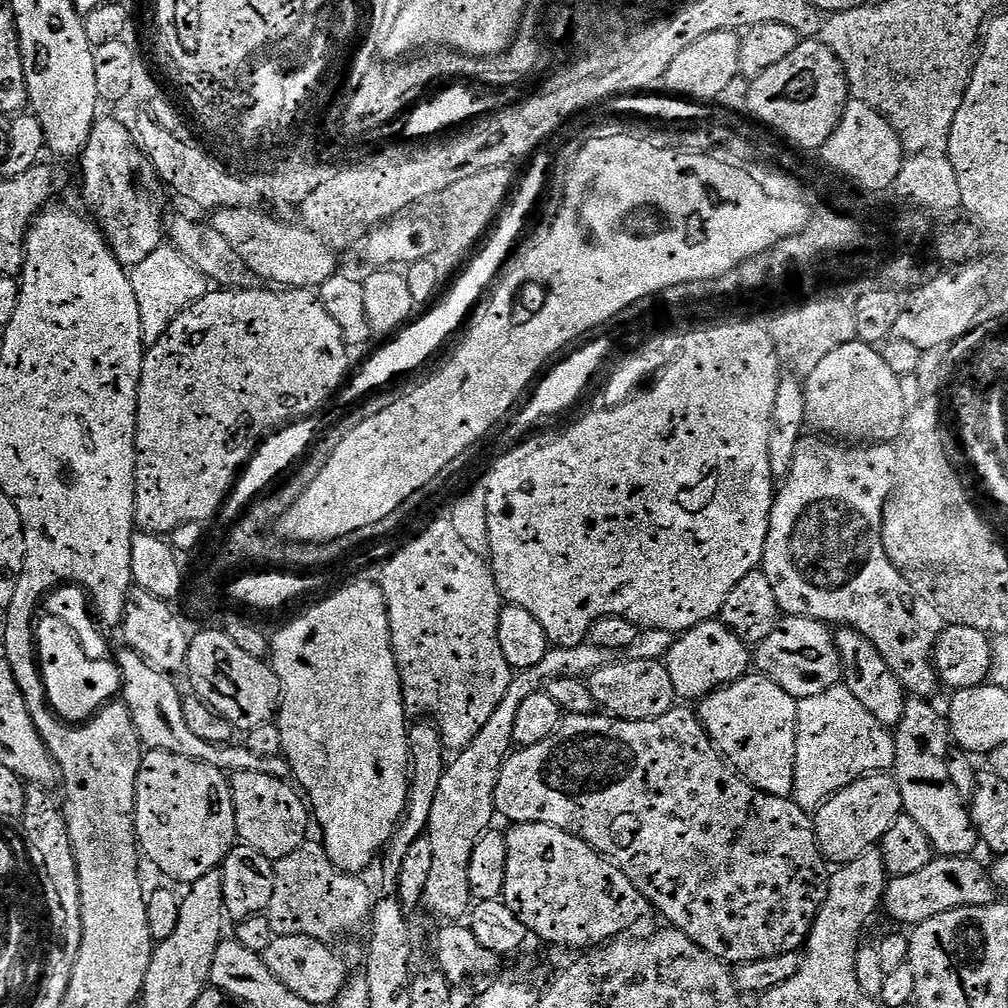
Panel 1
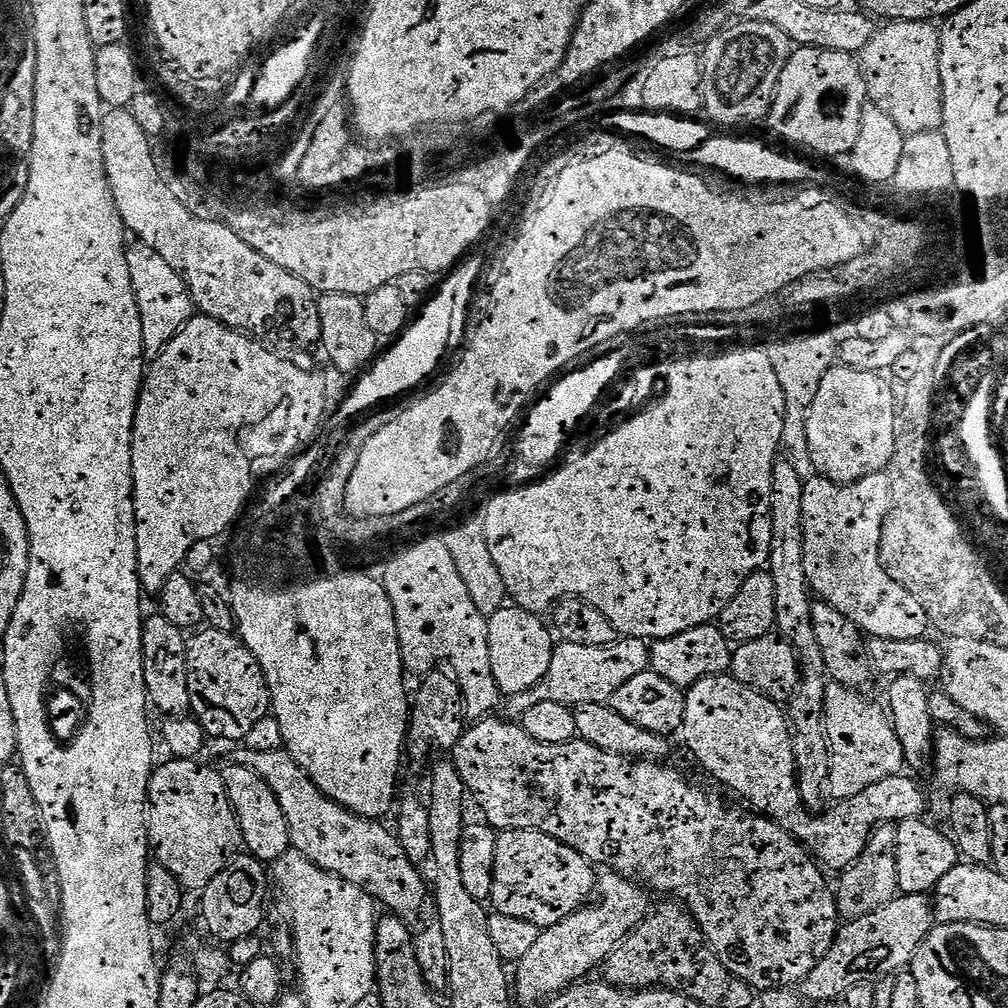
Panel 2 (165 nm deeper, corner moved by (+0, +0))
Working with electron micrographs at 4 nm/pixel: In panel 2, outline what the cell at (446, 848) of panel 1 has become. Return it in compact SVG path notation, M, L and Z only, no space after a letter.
M618 638L606 646L578 646L577 644L557 643L552 650L550 670L530 690L507 697L503 705L503 715L508 718L522 718L530 706L538 702L558 702L575 706L578 704L608 704L614 690L622 682L630 682L637 674L649 671L650 648L645 641Z

